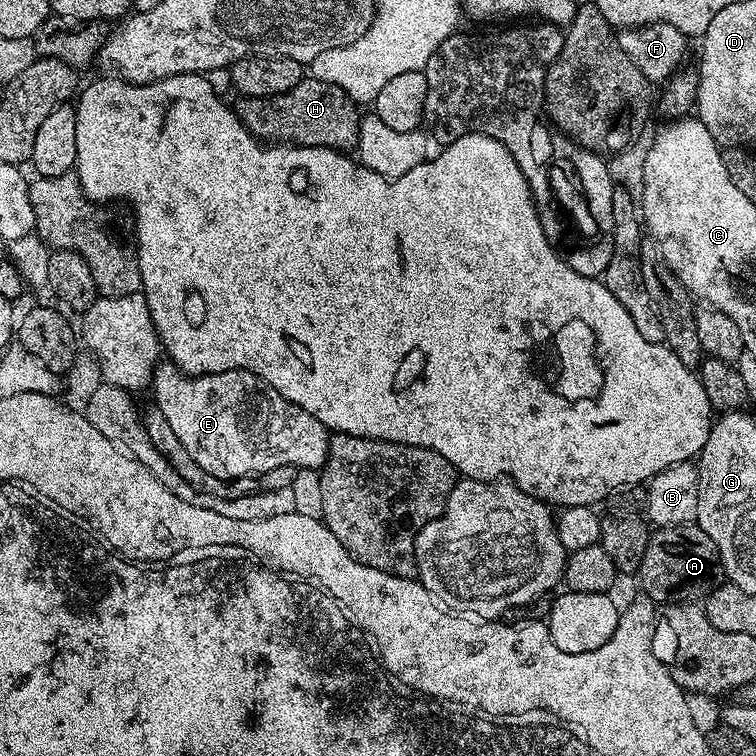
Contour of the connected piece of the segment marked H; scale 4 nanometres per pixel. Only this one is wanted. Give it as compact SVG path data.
M305 78L294 86L294 90L283 92L277 96L246 96L237 99L234 111L240 121L248 127L248 133L261 142L287 142L297 148L314 146L315 148L334 148L337 150L352 150L356 147L358 126L362 115L361 109L356 109L356 100L344 93L343 88L330 82L322 82Z

